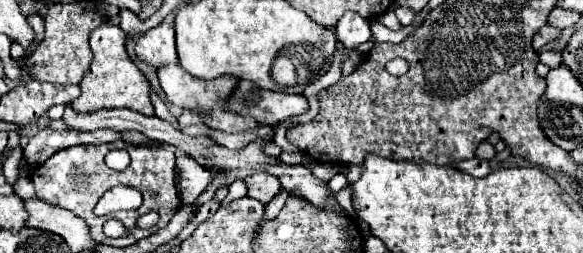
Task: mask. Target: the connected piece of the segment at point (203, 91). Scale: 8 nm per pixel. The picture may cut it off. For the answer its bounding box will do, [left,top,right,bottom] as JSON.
[158,64,258,132]

